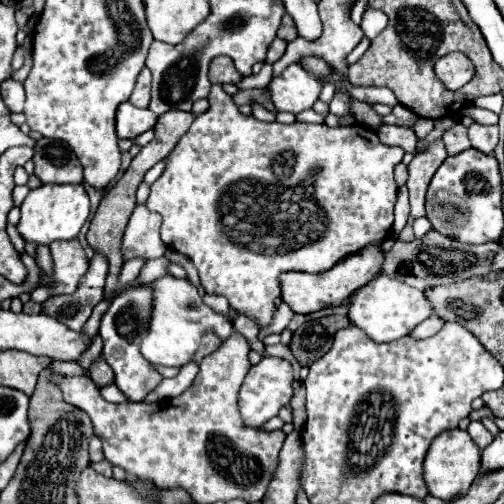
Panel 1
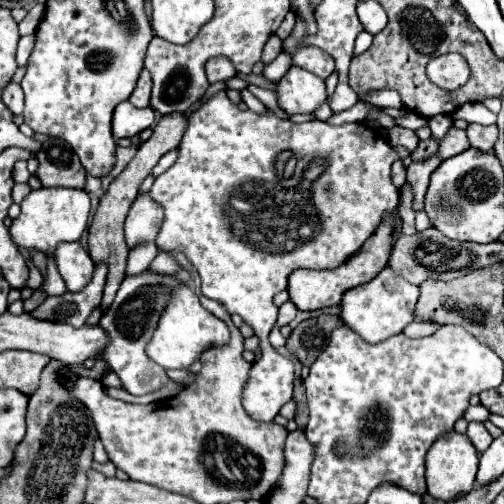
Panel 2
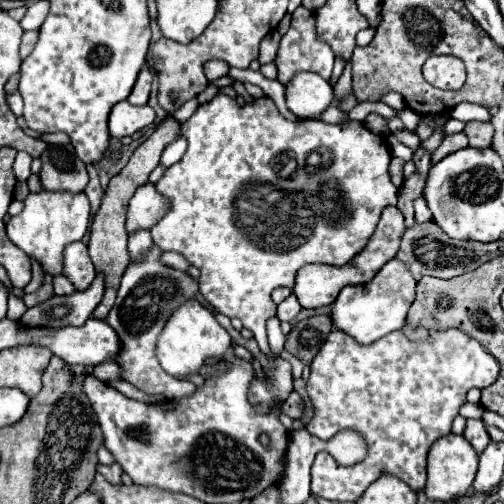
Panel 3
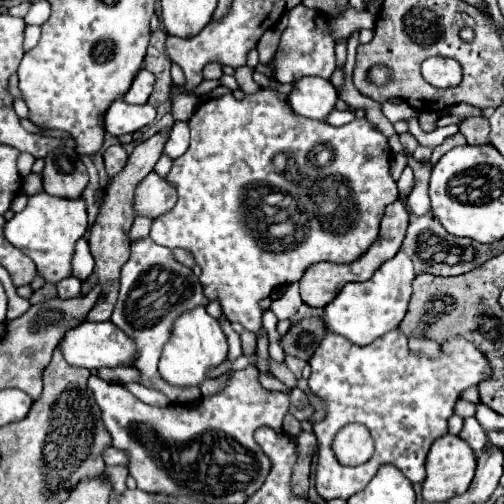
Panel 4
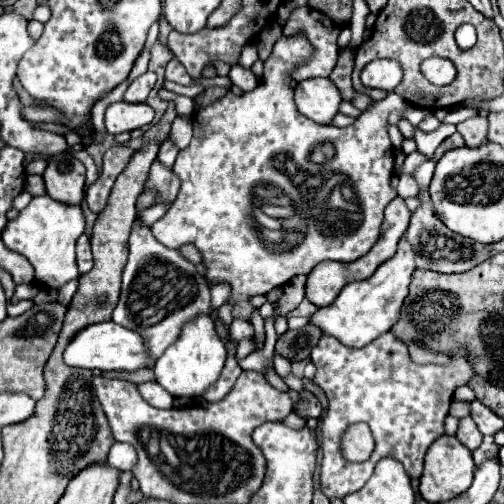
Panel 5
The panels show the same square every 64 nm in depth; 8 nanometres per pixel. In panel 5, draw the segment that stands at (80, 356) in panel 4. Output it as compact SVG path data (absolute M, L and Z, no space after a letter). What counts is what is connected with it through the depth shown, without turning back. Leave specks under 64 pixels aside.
M112 320L108 322L98 322L82 328L80 332L74 334L70 344L64 350L64 362L74 368L88 368L88 370L138 370L144 368L148 360L148 354L144 352L144 344L140 336L132 330L124 330L124 326L114 324Z

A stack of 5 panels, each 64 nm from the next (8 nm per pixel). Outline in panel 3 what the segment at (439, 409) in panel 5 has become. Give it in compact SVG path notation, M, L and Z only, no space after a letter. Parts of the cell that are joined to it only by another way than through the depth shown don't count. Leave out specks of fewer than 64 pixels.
M334 328L310 364L306 392L314 406L314 416L308 422L306 430L320 440L330 440L340 430L354 430L366 440L368 454L354 466L340 466L328 452L318 452L312 464L310 492L334 502L356 502L366 492L366 488L384 474L400 478L414 492L424 490L426 454L430 446L438 438L450 434L452 420L458 416L460 406L466 404L466 392L470 388L482 390L486 386L492 386L498 380L498 374L498 360L478 340L470 338L458 328L432 332L428 340L420 342L410 342L402 332L392 332L370 346L358 344L350 334Z

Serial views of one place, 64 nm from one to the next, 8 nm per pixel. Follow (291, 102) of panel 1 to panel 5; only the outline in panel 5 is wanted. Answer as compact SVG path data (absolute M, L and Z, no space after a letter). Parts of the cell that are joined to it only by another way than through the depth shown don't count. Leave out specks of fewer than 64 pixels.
M308 78L294 88L294 102L298 112L306 118L318 124L330 124L338 112L342 96L330 78Z

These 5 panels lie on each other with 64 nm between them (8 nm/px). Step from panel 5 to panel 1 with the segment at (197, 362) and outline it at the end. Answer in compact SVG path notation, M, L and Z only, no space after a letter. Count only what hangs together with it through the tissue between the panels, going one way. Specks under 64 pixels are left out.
M164 274L162 278L152 282L152 290L154 294L152 294L150 324L148 324L146 338L140 344L142 356L152 364L176 366L176 368L188 364L200 344L200 336L208 328L214 328L216 334L220 334L222 338L232 336L234 332L232 320L224 314L214 312L210 306L206 306L196 286L188 278L174 278L172 274Z

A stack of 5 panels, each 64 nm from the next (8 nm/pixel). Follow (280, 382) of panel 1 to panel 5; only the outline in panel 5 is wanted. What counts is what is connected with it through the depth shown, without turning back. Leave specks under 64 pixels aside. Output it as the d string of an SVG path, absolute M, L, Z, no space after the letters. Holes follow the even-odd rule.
M300 34L300 36L292 36L292 38L284 38L284 36L282 36L282 38L276 42L276 46L274 46L274 50L272 50L272 54L270 54L270 58L264 62L264 82L260 82L256 90L244 92L242 96L232 96L232 94L228 92L224 98L220 98L220 100L216 100L216 102L212 102L212 104L200 108L200 112L194 114L194 118L192 118L194 138L192 138L190 146L178 154L176 164L174 164L174 168L172 168L172 172L180 178L180 194L176 196L176 202L172 202L172 206L168 208L168 212L166 212L156 224L152 224L152 228L150 228L152 234L154 234L154 238L156 238L160 244L168 246L168 248L176 248L176 246L184 246L184 244L194 244L194 246L198 248L198 252L202 254L202 264L206 266L204 278L206 278L208 286L214 286L214 284L218 284L218 282L230 284L232 294L230 294L230 298L228 298L228 304L232 304L232 318L242 318L242 320L246 320L246 322L250 322L250 320L252 320L252 314L254 314L254 306L250 304L250 298L254 298L254 296L258 296L258 294L268 294L272 288L284 286L288 280L292 280L292 278L298 276L298 274L310 274L310 270L312 270L316 264L324 262L324 260L354 262L354 260L358 260L360 256L364 256L364 254L376 244L376 240L378 240L378 236L380 236L380 224L382 224L382 214L384 214L386 204L392 202L392 200L398 196L396 190L394 190L392 184L390 184L390 180L392 180L394 152L392 152L392 142L390 142L388 132L386 132L386 120L388 120L388 114L390 114L392 110L400 110L400 112L402 112L402 110L408 110L410 104L408 104L406 100L402 100L400 96L396 96L394 92L390 92L384 100L374 102L370 110L362 112L362 114L354 120L354 124L350 124L348 128L336 128L336 126L332 126L332 124L322 126L322 124L316 124L316 122L308 120L306 116L300 116L300 114L296 112L296 104L294 104L294 100L292 100L292 88L290 88L292 78L290 78L290 70L294 70L296 66L300 66L312 52L314 52L314 48L308 44L308 40L306 40L302 34ZM326 144L332 146L334 154L332 154L332 156L326 156L324 162L314 162L314 160L310 158L312 152L314 152L316 148L320 148L320 146L326 146ZM266 200L270 200L272 204L268 204ZM274 206L290 206L290 212L292 212L292 214L290 214L288 218L276 218L276 220L274 220L274 218L268 218L266 212L268 212L270 208L274 208ZM254 210L262 212L262 220L260 220L260 214L258 214L258 218L254 216ZM270 220L274 220L274 224L276 224L278 228L272 228L272 226L270 226ZM266 222L268 222L268 224L266 224Z

